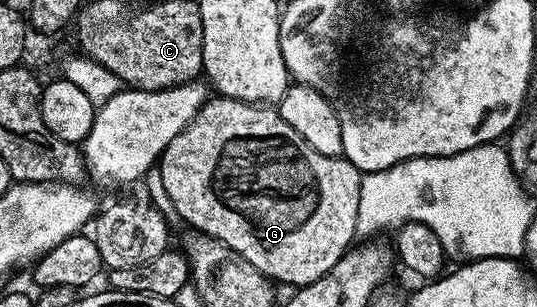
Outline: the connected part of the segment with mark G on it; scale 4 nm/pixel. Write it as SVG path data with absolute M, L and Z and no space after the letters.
M211 96L192 120L168 143L166 150L162 152L160 158L160 168L163 175L164 188L168 191L168 196L172 199L175 211L179 218L186 220L190 224L191 230L206 233L209 237L214 237L220 243L224 243L232 251L236 251L256 271L260 271L265 277L270 278L275 283L290 285L289 287L301 287L311 285L316 279L323 277L330 268L338 262L342 256L351 248L355 240L355 229L357 227L357 204L360 203L361 181L363 174L358 172L356 166L351 161L342 157L329 157L320 155L320 151L312 151L304 139L292 127L288 127L286 120L278 113L277 108L265 105L249 105L246 101L237 101L227 97Z

